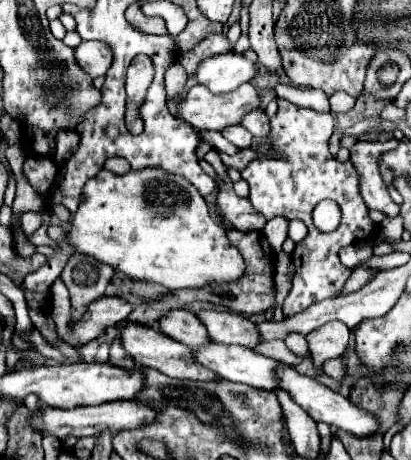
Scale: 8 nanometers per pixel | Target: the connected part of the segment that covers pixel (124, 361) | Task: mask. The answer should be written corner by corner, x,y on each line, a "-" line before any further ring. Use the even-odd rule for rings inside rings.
112,337
112,343
110,343
110,365
116,365
116,367
120,367
120,369
136,369
136,363
126,355
126,353
122,353
122,349
120,349
120,341
116,339
116,337

